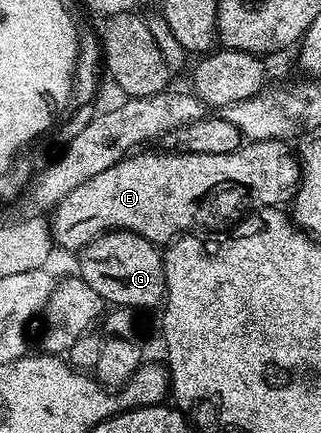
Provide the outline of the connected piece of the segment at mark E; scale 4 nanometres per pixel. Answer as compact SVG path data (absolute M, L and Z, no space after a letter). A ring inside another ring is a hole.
M274 139L246 141L232 153L192 153L173 149L162 149L159 155L154 151L146 151L143 155L130 153L111 168L72 189L59 201L48 219L51 240L64 250L77 253L100 234L131 231L149 243L166 245L179 235L197 232L197 227L218 227L255 209L281 208L293 200L302 179L301 166L291 152L290 155L286 152L286 147L283 140Z

